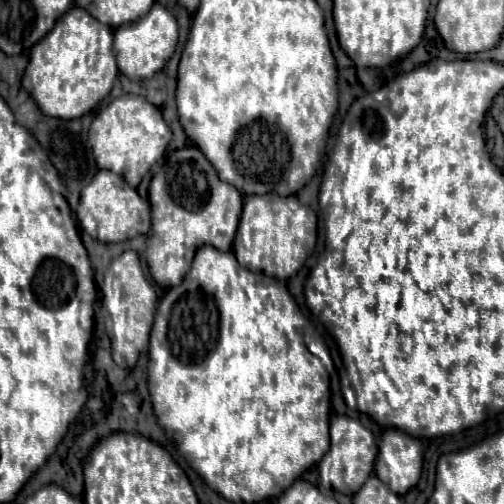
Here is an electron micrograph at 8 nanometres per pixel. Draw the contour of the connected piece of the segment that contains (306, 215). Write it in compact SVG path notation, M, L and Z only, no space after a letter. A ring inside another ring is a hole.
M276 193L250 195L244 201L240 227L234 239L234 255L238 263L250 271L262 271L276 279L290 279L298 273L304 259L316 245L317 217L294 195L280 197Z

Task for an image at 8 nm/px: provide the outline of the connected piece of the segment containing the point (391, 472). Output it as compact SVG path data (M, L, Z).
M388 429L382 435L376 475L396 495L410 491L422 473L422 445L404 431Z

